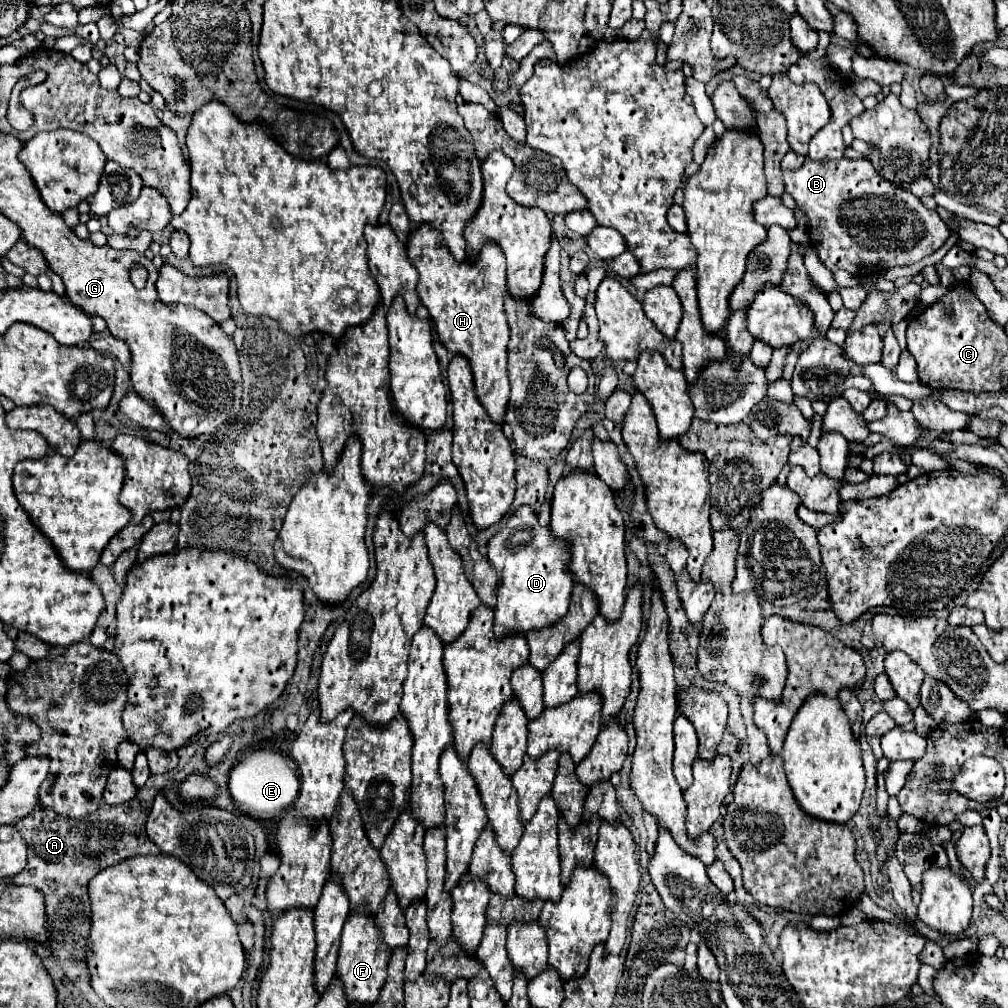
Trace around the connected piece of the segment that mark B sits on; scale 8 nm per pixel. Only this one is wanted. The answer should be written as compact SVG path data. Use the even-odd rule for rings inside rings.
M806 159L800 171L784 173L784 191L794 197L800 211L806 213L810 225L810 245L816 249L820 261L834 273L846 269L856 275L876 275L890 267L914 265L920 259L938 251L950 237L948 225L934 209L928 209L906 189L898 189L882 179L868 159L840 159L840 161L812 161Z

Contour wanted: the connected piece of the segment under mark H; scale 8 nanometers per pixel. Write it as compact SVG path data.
M420 225L418 229L412 231L406 249L412 265L420 275L416 285L418 297L430 313L440 343L452 355L464 355L468 359L480 405L486 409L486 413L494 423L504 425L506 407L510 399L506 373L506 345L510 339L510 329L504 313L504 293L506 293L504 253L494 243L488 243L482 249L476 265L472 265L470 261L456 263L440 231L428 225Z

